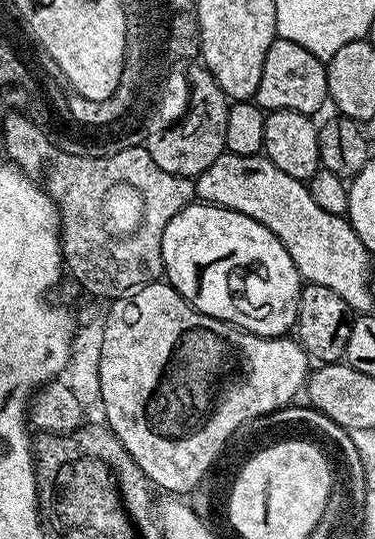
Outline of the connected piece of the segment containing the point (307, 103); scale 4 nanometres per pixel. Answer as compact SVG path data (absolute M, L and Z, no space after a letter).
M276 39L268 49L261 71L259 89L254 100L260 109L274 111L276 109L292 109L294 113L314 114L314 109L328 100L327 71L324 62L315 57L305 47L292 41Z

